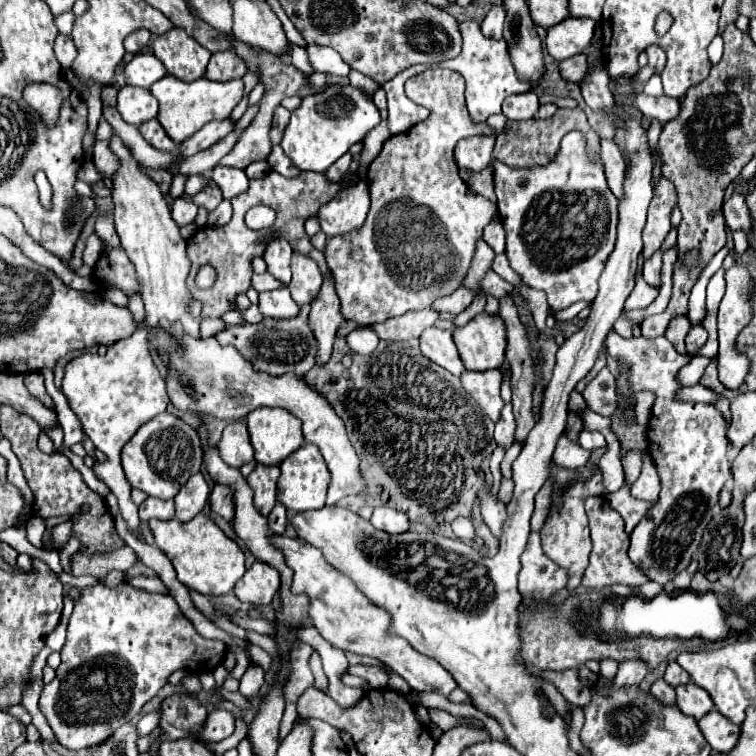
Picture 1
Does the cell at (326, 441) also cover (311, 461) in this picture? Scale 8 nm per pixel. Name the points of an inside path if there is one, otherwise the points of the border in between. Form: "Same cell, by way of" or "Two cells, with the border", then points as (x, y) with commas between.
Two cells, with the border (306, 444), (312, 444), (312, 446), (319, 448), (320, 454), (323, 456), (327, 469), (331, 474), (326, 506)

